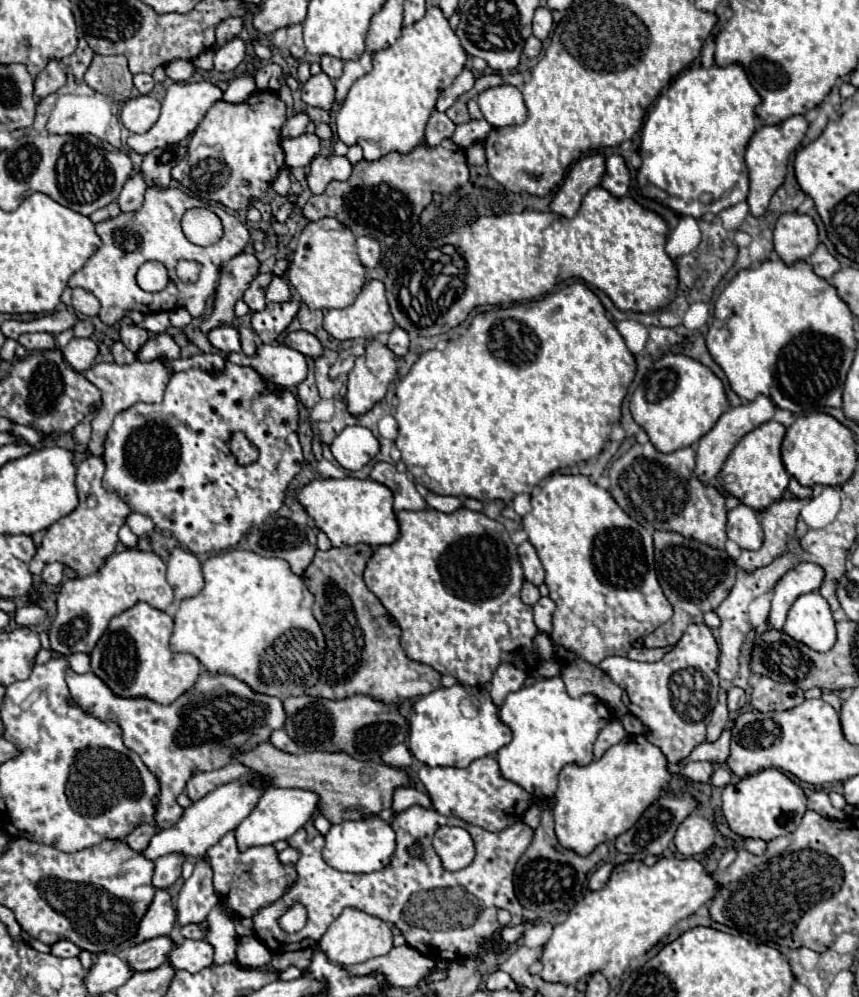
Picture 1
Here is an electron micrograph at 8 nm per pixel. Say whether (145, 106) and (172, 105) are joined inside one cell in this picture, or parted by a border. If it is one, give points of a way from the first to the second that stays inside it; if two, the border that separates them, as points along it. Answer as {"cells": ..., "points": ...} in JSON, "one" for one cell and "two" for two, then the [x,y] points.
{"cells":"two","points":[[132,133],[144,134],[153,127],[153,124],[157,122],[160,116],[161,102]]}

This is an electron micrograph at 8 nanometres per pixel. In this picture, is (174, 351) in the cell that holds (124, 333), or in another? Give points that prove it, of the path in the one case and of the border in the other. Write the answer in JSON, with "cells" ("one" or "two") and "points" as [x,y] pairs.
{"cells":"two","points":[[136,353],[139,352],[141,346],[143,346],[143,344],[147,342],[151,334]]}

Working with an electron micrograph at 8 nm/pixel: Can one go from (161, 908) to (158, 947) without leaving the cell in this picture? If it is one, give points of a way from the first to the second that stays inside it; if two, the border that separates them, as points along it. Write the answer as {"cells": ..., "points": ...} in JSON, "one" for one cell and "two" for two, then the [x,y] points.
{"cells":"two","points":[[127,947],[139,942],[144,942],[145,940],[150,940],[151,938],[158,938],[159,936],[164,935],[173,935]]}

